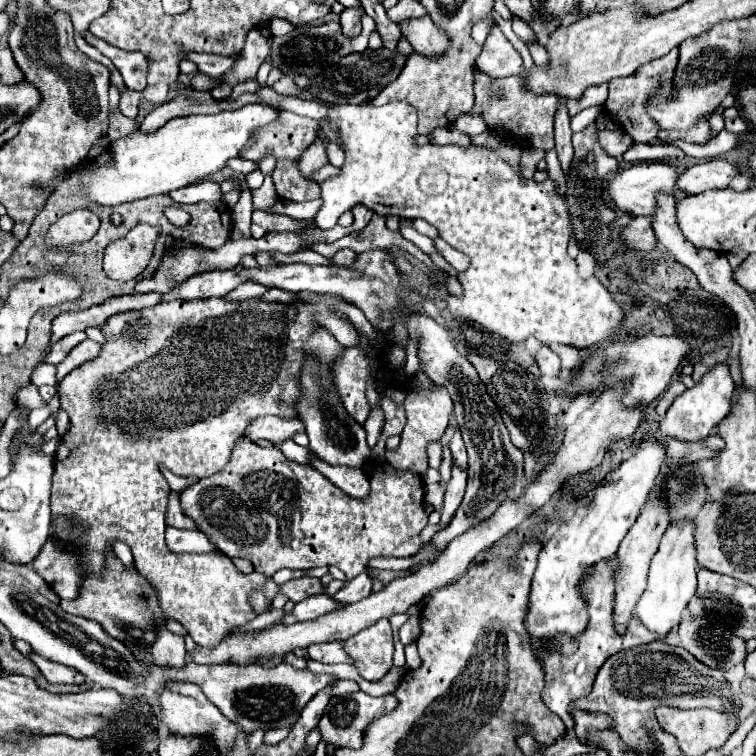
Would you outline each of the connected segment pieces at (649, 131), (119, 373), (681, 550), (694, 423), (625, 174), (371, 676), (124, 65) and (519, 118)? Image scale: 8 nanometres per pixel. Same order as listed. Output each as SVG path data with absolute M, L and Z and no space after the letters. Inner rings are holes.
M674 48L672 52L668 52L666 56L652 60L648 64L642 64L632 76L626 78L616 78L610 80L610 94L608 100L604 102L604 110L611 117L617 118L624 130L634 138L634 142L650 142L654 138L660 138L662 142L668 140L686 140L692 144L706 144L710 140L710 126L708 126L708 118L702 116L698 118L698 122L681 132L660 130L656 122L652 120L652 116L646 112L646 100L652 102L666 102L672 98L672 92L676 90L674 86L674 74L676 74L676 66L678 66L678 48Z
M208 298L208 300L172 300L172 302L160 302L158 306L150 306L150 308L144 308L144 310L132 310L132 312L120 312L120 314L114 314L110 316L104 324L102 324L102 334L104 334L104 344L102 344L102 350L100 350L100 356L90 360L90 362L84 362L80 368L74 368L60 384L58 384L58 398L60 398L60 408L66 410L68 418L70 418L70 428L64 436L60 436L58 440L58 448L56 448L56 456L54 456L54 476L52 476L52 498L50 498L50 508L52 508L52 516L66 516L68 520L76 520L78 526L76 526L76 534L78 534L78 542L70 542L66 546L62 546L58 542L58 538L54 534L48 536L44 548L40 550L40 554L34 558L32 566L38 570L38 574L46 580L46 584L64 600L76 600L80 596L80 584L84 578L88 576L102 576L104 570L106 570L106 548L108 546L114 546L116 542L124 542L130 546L132 554L134 554L134 564L138 568L138 572L152 584L156 596L158 596L158 602L160 602L160 608L162 608L162 614L166 620L176 620L180 622L188 634L194 638L194 642L202 648L212 648L212 644L216 644L216 640L222 640L226 634L234 632L236 628L248 624L250 620L256 618L256 612L254 608L250 606L250 592L252 590L260 590L264 596L266 596L266 604L270 606L274 596L282 594L286 596L288 600L292 602L300 602L304 600L304 594L306 596L312 596L312 594L320 594L322 592L322 582L320 578L314 578L314 576L304 576L304 578L298 578L298 580L290 580L290 582L284 582L284 584L276 584L272 578L264 578L264 574L260 572L252 572L252 574L242 574L230 558L222 558L222 556L204 556L204 554L196 553L183 553L176 554L170 552L170 548L166 546L164 542L164 532L166 532L166 522L164 522L164 514L168 510L168 494L170 494L170 487L168 482L164 478L164 474L160 472L160 464L164 464L172 474L178 474L178 476L198 476L198 478L206 478L210 474L216 474L220 472L230 456L232 456L232 448L236 446L236 442L240 438L244 438L246 434L246 428L248 424L254 420L254 418L260 418L260 416L266 416L266 414L272 414L272 416L280 416L280 418L298 418L298 410L296 410L296 404L298 400L302 398L302 384L300 384L300 374L302 374L302 368L304 364L308 364L308 352L304 350L304 340L308 340L312 336L312 332L316 328L322 328L314 318L312 314L314 312L332 312L336 318L350 322L350 318L332 308L330 300L322 300L318 302L316 306L312 304L266 304L266 302L260 302L260 300L242 300L242 302L228 302L228 300L218 300L218 298Z
M680 518L668 526L664 532L658 552L652 556L650 572L648 572L648 584L642 594L642 598L636 604L636 616L648 630L666 634L668 630L676 628L682 620L682 610L690 602L690 598L696 592L696 524L690 518Z
M718 364L716 368L706 372L700 382L696 382L692 388L688 388L674 400L674 404L668 408L664 416L664 422L660 422L660 434L664 438L668 436L684 442L696 442L706 438L712 432L712 428L728 414L732 392L734 392L734 380L728 370L728 364Z
M640 162L640 164L634 164L630 168L624 168L620 170L608 184L608 192L610 192L610 198L616 202L616 206L624 212L630 212L632 216L652 216L658 208L658 194L668 194L672 196L676 202L678 200L684 200L688 194L684 190L680 190L676 186L678 182L678 176L682 172L672 166L672 164L666 164L666 162Z
M380 618L374 626L344 640L344 650L352 658L358 674L370 682L380 680L392 668L392 628L386 618Z
M84 36L92 46L96 46L104 56L108 56L114 66L120 70L124 84L130 90L144 90L146 88L146 76L148 76L148 58L142 52L126 52L116 46L110 46L108 42L96 38L96 36Z
M472 68L474 72L474 110L472 116L482 116L488 128L504 134L510 144L520 144L528 148L552 150L554 136L552 136L552 122L556 110L556 94L534 94L528 86L524 76L508 76L508 78L490 78L488 74L480 72L480 68Z

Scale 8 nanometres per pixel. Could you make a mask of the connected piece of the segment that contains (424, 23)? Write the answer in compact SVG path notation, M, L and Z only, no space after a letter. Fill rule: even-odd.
M430 16L402 20L398 26L400 26L402 36L420 54L436 58L436 56L442 56L448 48L448 38L444 36L444 32L440 32L440 28L436 28Z

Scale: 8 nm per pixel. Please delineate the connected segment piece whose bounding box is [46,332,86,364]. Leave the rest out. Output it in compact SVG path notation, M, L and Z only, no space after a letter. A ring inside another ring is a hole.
M74 332L74 334L68 334L68 336L60 338L60 340L50 348L50 352L48 352L48 356L46 356L46 362L48 362L48 364L58 364L58 362L62 362L64 356L66 356L76 344L80 344L84 338L86 338L84 332Z

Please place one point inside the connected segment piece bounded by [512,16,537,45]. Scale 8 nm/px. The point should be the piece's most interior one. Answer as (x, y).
(521, 28)

